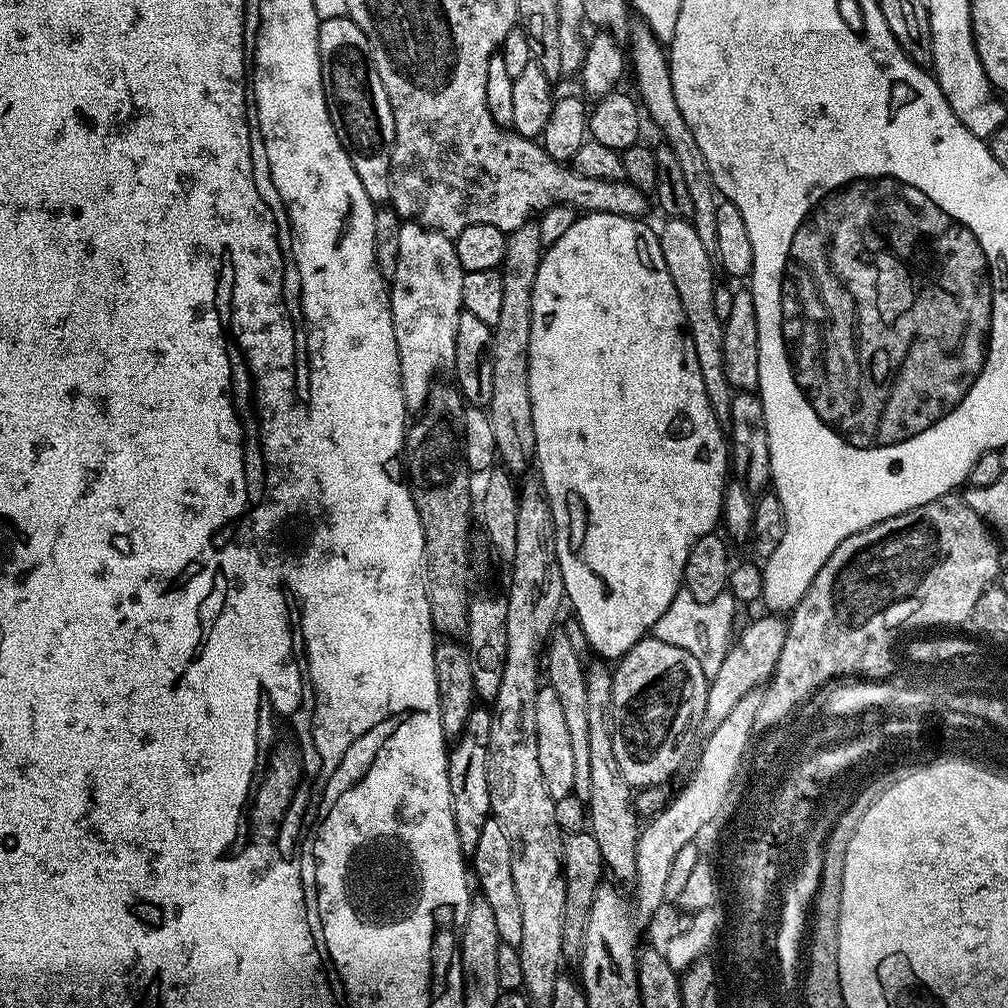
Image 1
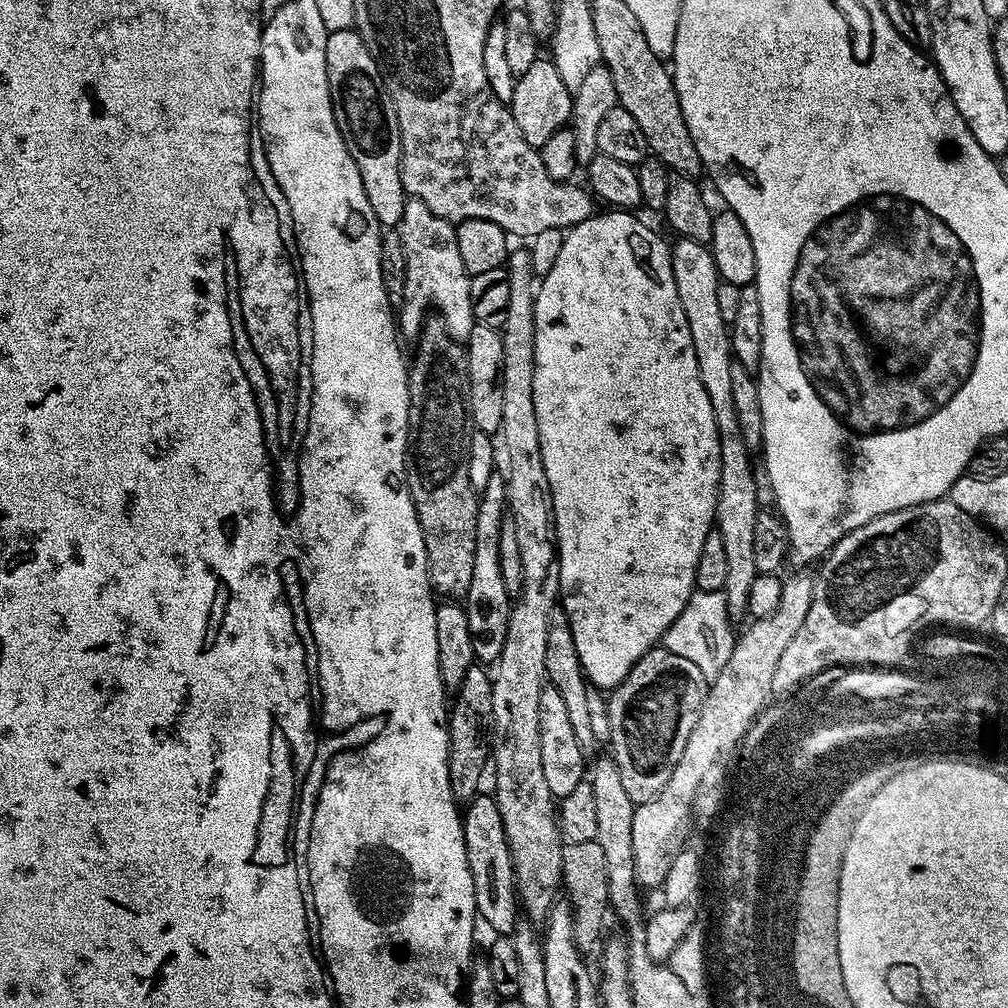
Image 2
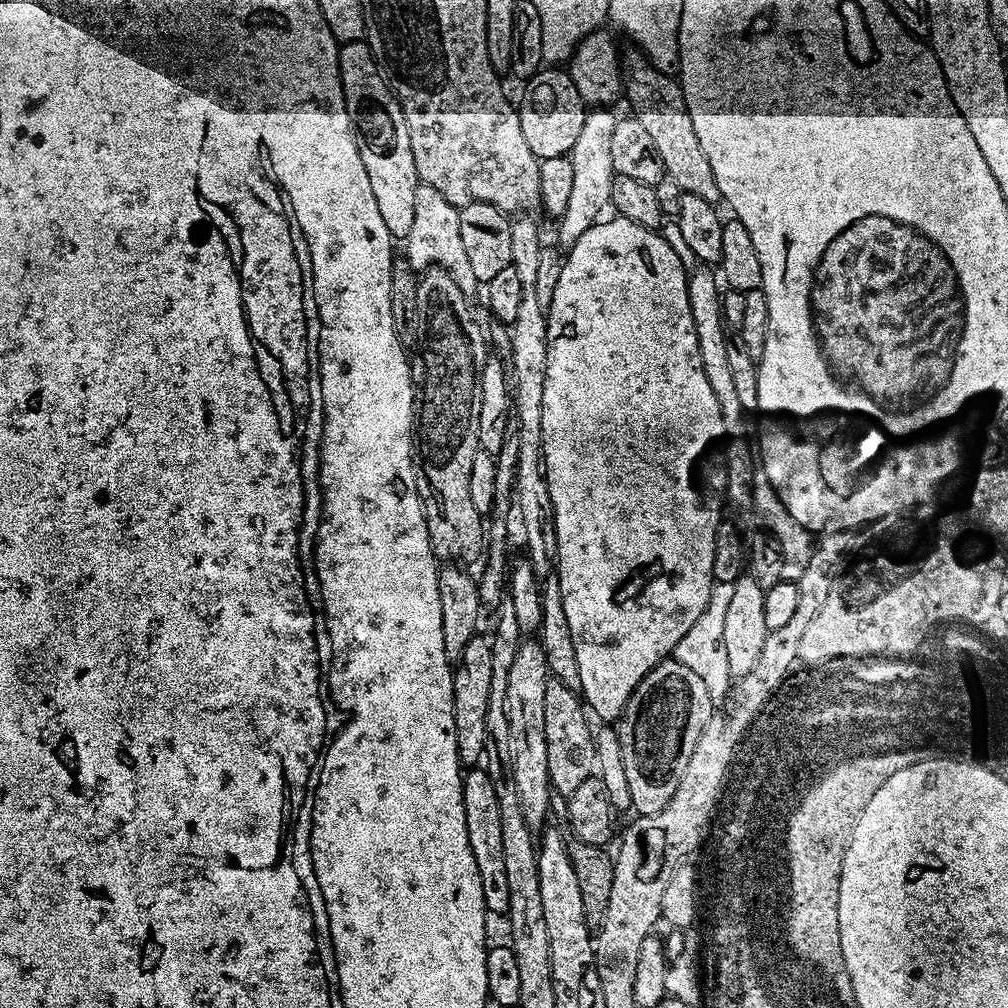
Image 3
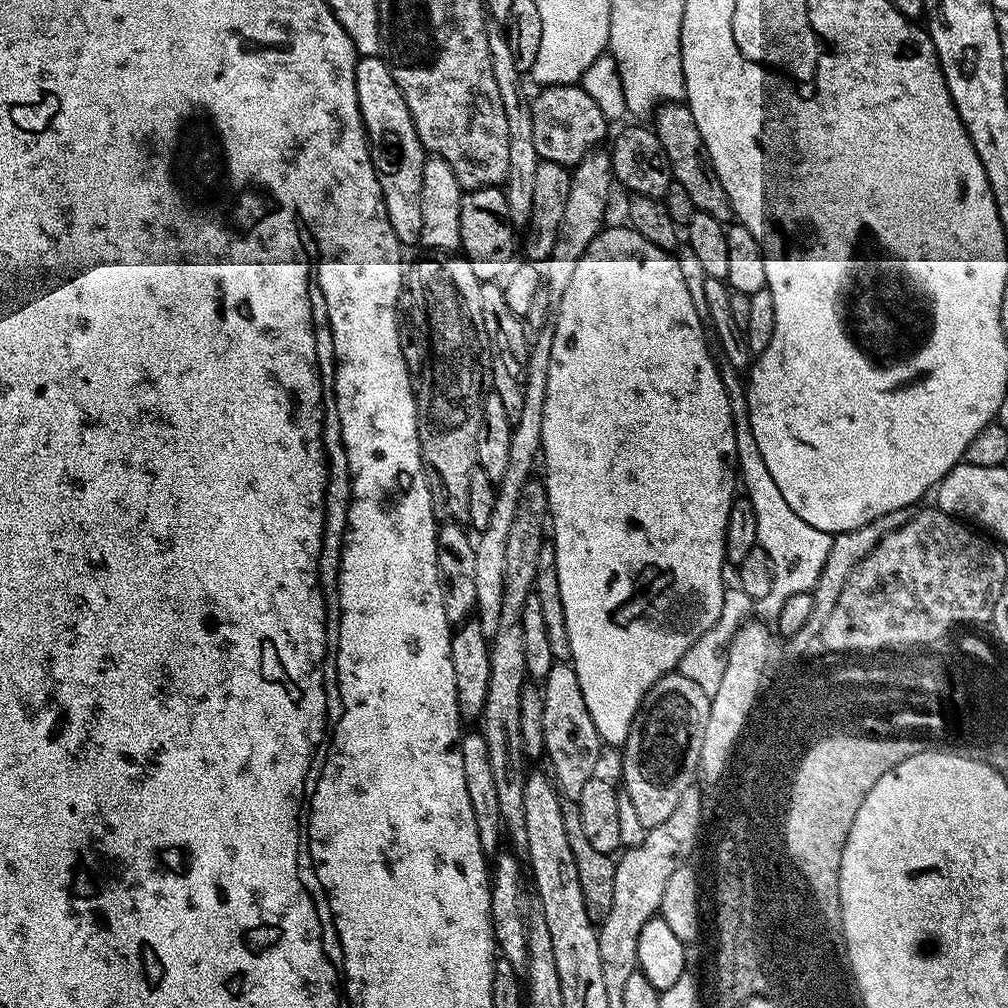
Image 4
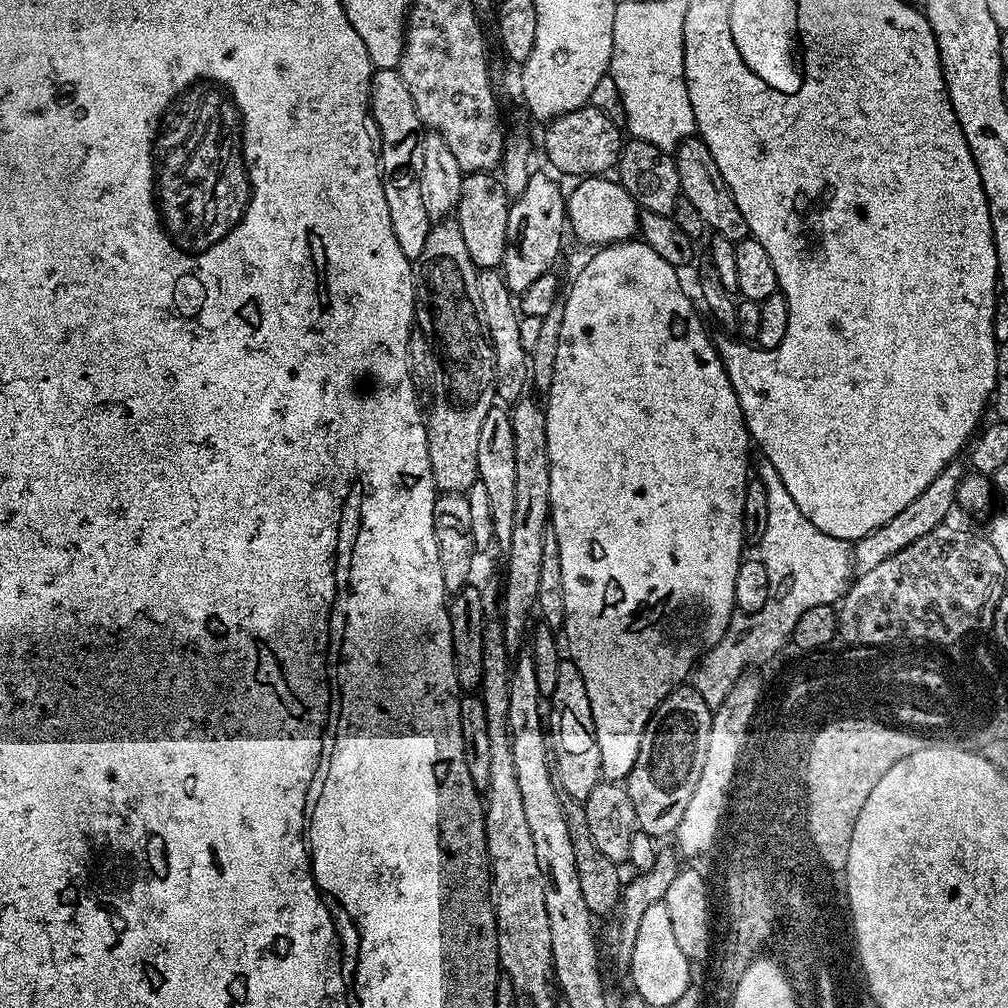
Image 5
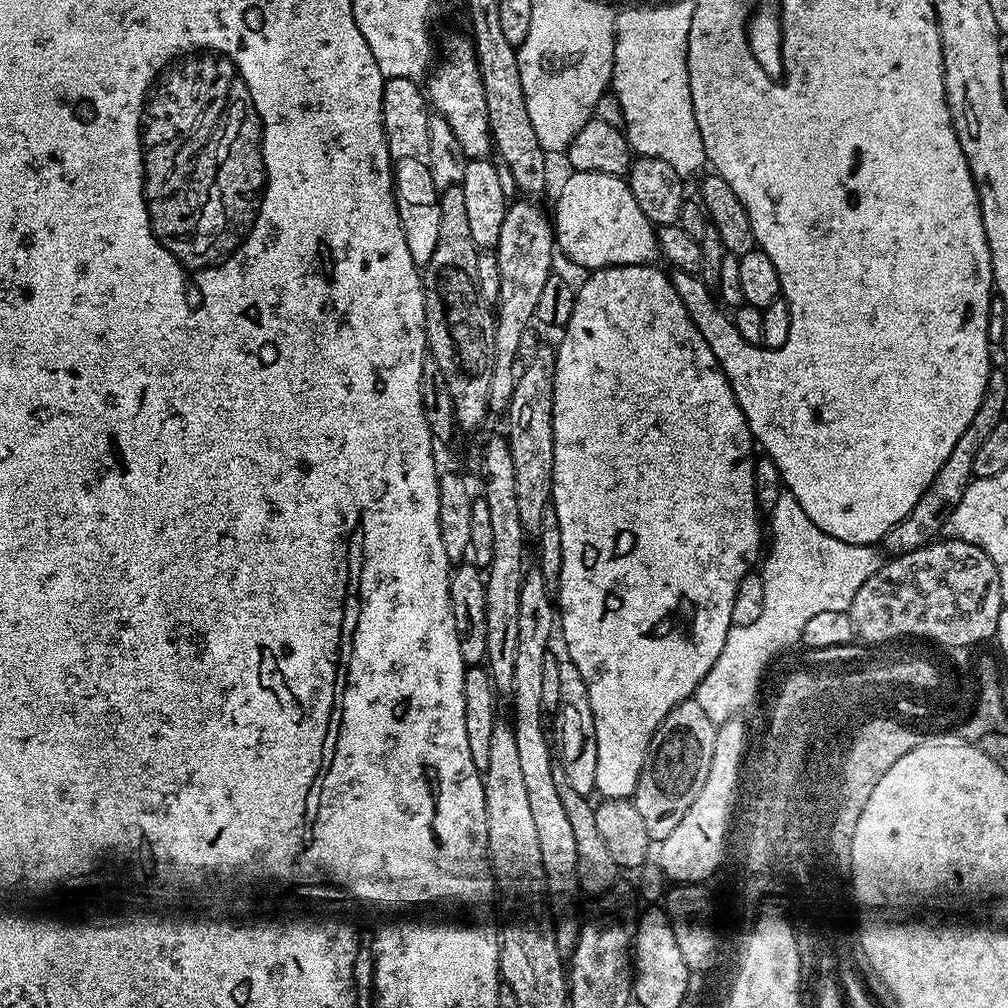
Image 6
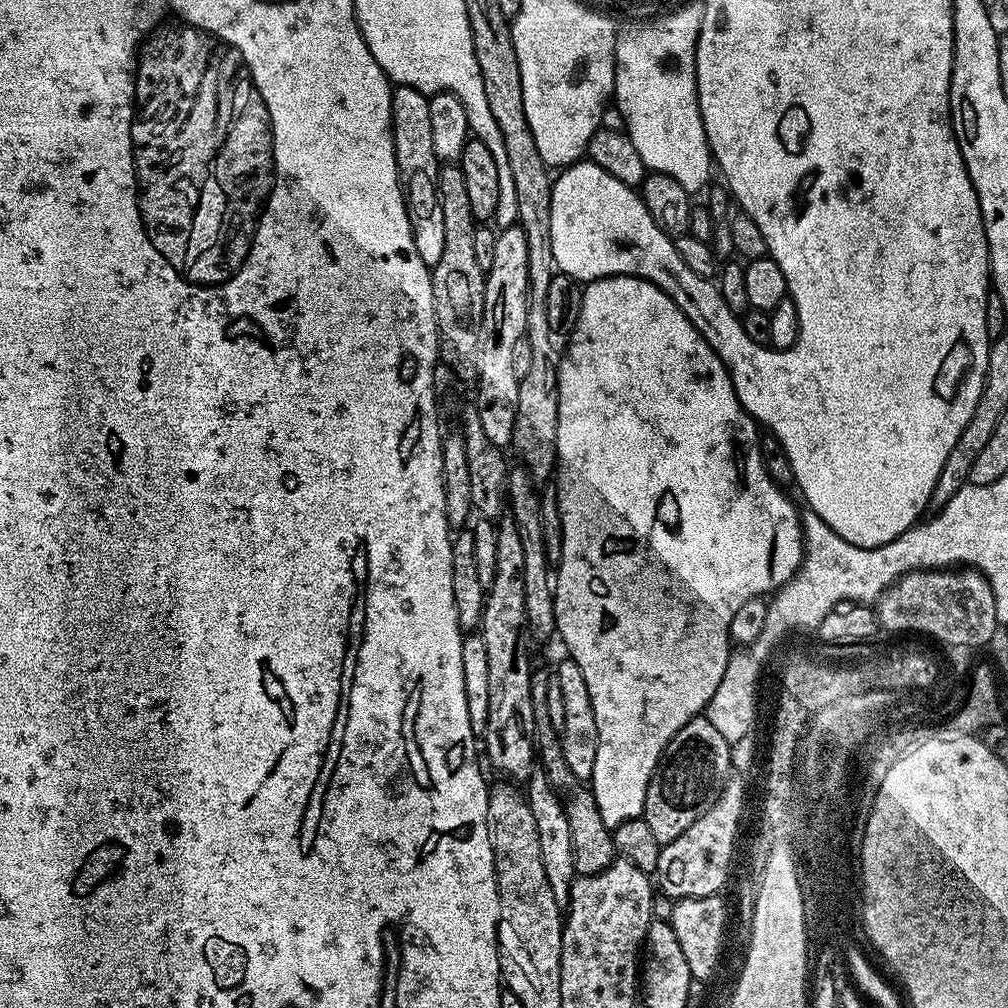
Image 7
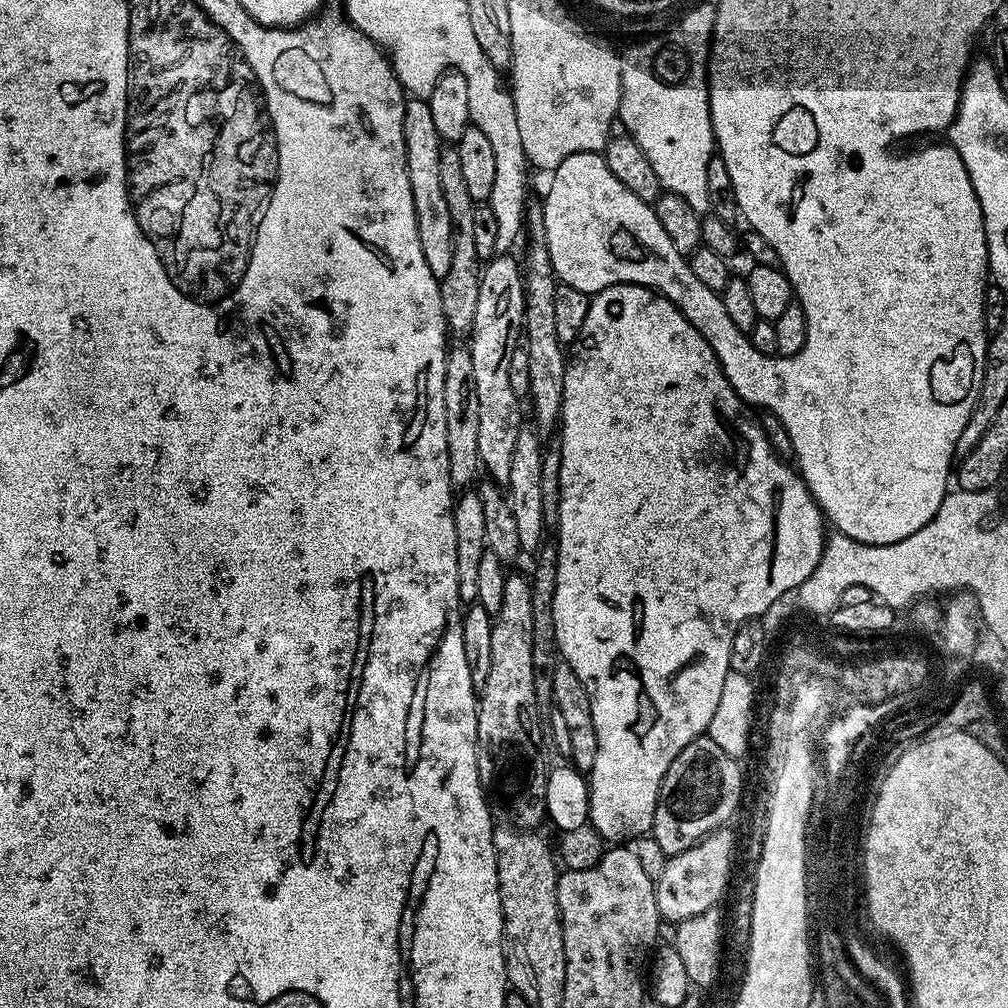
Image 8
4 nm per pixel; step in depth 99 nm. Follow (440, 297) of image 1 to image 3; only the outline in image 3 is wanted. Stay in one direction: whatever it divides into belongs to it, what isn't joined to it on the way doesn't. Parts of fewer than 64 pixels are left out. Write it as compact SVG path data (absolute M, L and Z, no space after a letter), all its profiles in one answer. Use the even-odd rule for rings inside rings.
M419 184L414 190L414 223L406 241L406 255L410 266L417 270L425 268L441 268L454 278L458 290L466 297L475 297L478 285L470 270L470 262L466 258L466 250L462 247L460 234L460 209L454 207L434 186Z

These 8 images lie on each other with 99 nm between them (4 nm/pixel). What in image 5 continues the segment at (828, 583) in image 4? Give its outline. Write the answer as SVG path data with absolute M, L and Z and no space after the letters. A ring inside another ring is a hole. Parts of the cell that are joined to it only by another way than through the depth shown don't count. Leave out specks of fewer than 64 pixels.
M960 458L952 460L936 475L934 482L930 482L930 486L926 486L926 490L922 490L922 494L918 494L918 498L914 498L910 506L906 506L906 510L898 510L898 514L894 514L890 522L882 522L878 530L870 530L870 534L854 541L850 548L850 556L854 561L855 571L861 573L874 570L874 566L886 562L886 558L892 558L898 550L910 546L910 542L918 542L922 534L930 534L930 530L945 523L949 519L947 516L951 514L952 508L954 512L957 507L956 491L965 475L965 461Z

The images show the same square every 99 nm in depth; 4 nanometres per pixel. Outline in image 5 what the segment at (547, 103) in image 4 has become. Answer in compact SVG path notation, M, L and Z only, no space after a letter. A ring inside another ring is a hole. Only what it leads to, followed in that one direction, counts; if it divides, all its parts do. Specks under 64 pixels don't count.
M585 106L573 112L559 113L545 128L548 129L544 132L544 152L558 171L575 178L587 178L604 176L615 169L620 158L622 132L614 122L610 122L606 113Z

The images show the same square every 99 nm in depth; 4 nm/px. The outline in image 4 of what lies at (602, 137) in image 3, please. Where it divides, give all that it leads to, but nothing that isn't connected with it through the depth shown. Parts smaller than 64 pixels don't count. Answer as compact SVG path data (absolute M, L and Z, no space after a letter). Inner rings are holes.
M594 150L573 167L571 171L570 197L566 200L565 213L562 214L558 236L551 247L551 253L544 261L542 278L553 306L560 304L562 294L570 286L571 275L578 259L588 249L590 242L605 225L604 218L614 189L611 155L604 150Z

